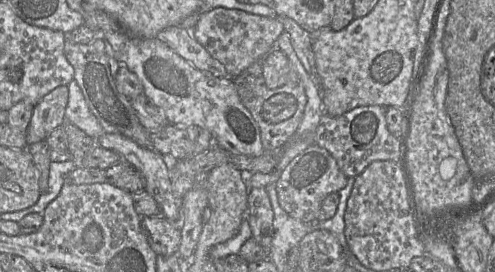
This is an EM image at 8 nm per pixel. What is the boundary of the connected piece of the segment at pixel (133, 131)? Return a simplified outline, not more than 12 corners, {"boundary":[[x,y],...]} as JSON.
{"boundary":[[66,37],[90,111],[104,132],[153,148],[130,100],[116,88],[120,63],[106,40]]}

